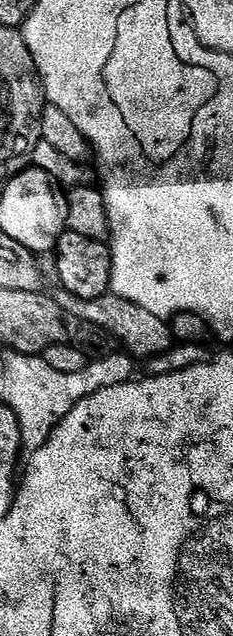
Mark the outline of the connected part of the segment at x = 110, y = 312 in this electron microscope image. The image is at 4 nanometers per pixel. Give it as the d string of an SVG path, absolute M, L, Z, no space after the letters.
M59 289L54 292L53 298L67 315L76 315L81 321L89 321L89 325L97 325L114 342L116 339L123 346L120 348L136 360L152 359L173 346L171 331L167 328L168 320L157 313L149 313L149 309L141 309L141 305L133 305L133 301L125 301L125 297L108 293L96 299L78 299L68 291Z

